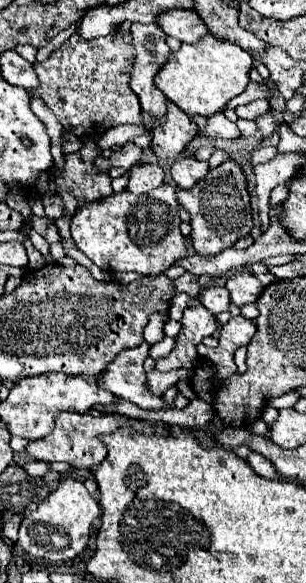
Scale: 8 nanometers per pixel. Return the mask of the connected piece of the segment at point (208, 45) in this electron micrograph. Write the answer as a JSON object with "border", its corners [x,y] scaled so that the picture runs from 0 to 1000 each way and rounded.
{"border":[[[676,57],[650,70],[598,74],[585,87],[565,87],[500,139],[507,149],[533,156],[539,166],[592,184],[611,197],[683,201],[722,190],[748,170],[801,156],[801,149],[814,146],[820,111],[827,98],[814,87]]]}

